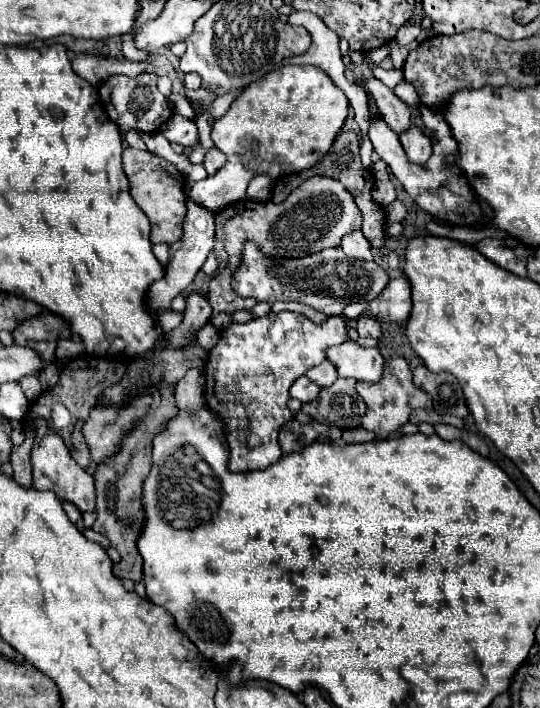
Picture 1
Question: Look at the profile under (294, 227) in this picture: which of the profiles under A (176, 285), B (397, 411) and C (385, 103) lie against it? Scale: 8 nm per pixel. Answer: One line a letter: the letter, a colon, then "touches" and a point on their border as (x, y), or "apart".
A: touches (214, 227)
B: apart
C: apart

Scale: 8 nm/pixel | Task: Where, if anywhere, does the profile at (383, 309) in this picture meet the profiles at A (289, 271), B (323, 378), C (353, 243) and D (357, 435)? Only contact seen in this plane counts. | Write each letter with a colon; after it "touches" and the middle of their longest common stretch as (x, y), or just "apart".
A: touches (380, 292)
B: apart
C: apart
D: apart

